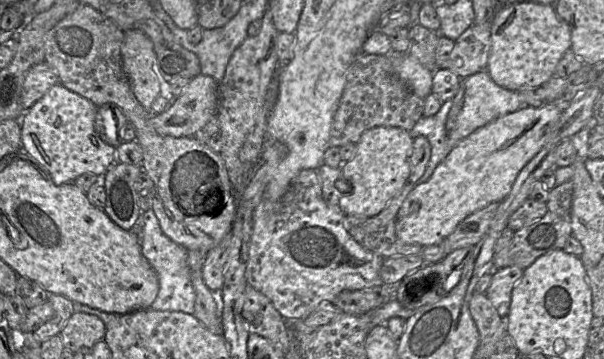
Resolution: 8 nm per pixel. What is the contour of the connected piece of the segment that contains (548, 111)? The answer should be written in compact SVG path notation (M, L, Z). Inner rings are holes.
M552 102L542 107L523 106L519 110L499 117L476 129L462 139L435 168L431 177L418 182L400 207L396 218L398 238L422 247L442 243L469 215L489 204L503 201L524 166L542 149L550 132L569 102Z

